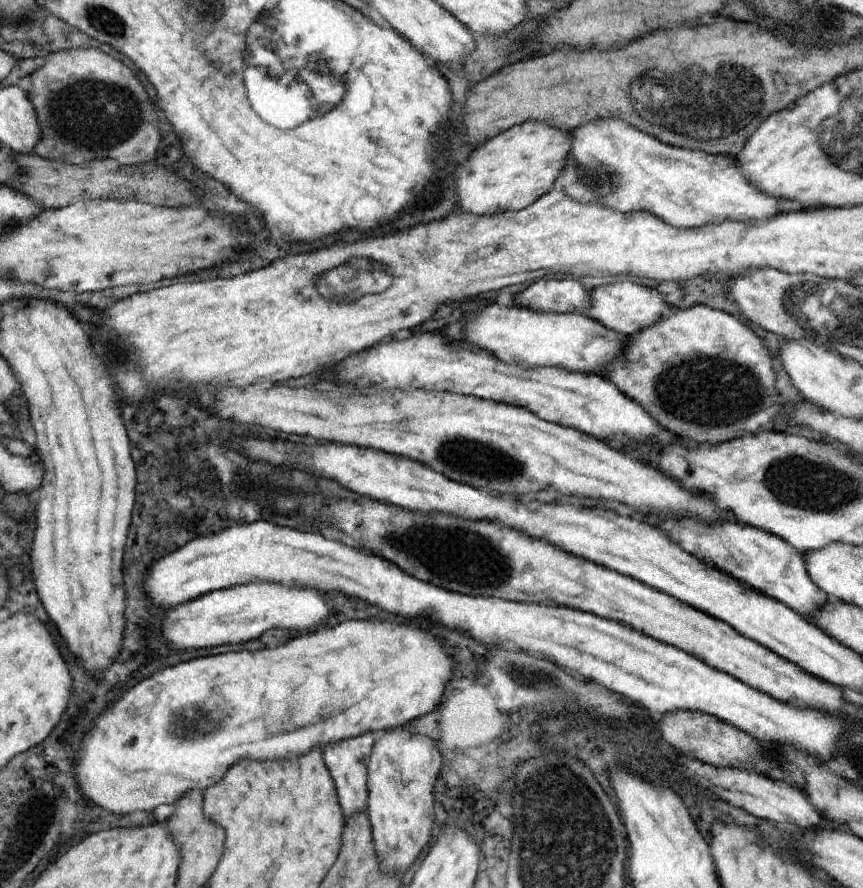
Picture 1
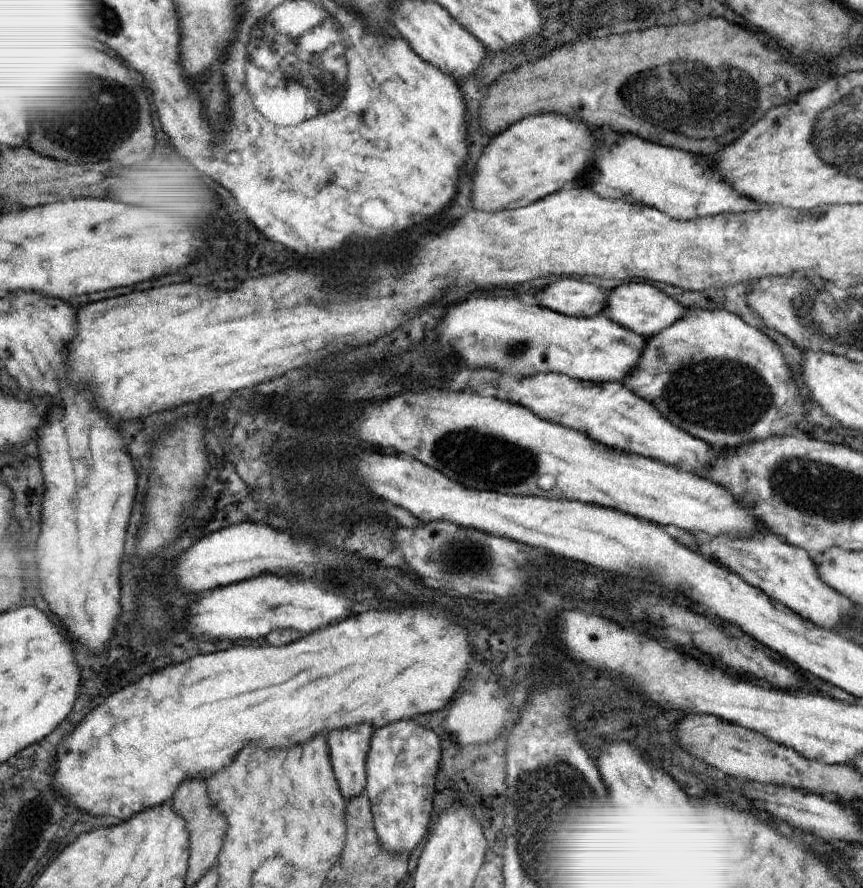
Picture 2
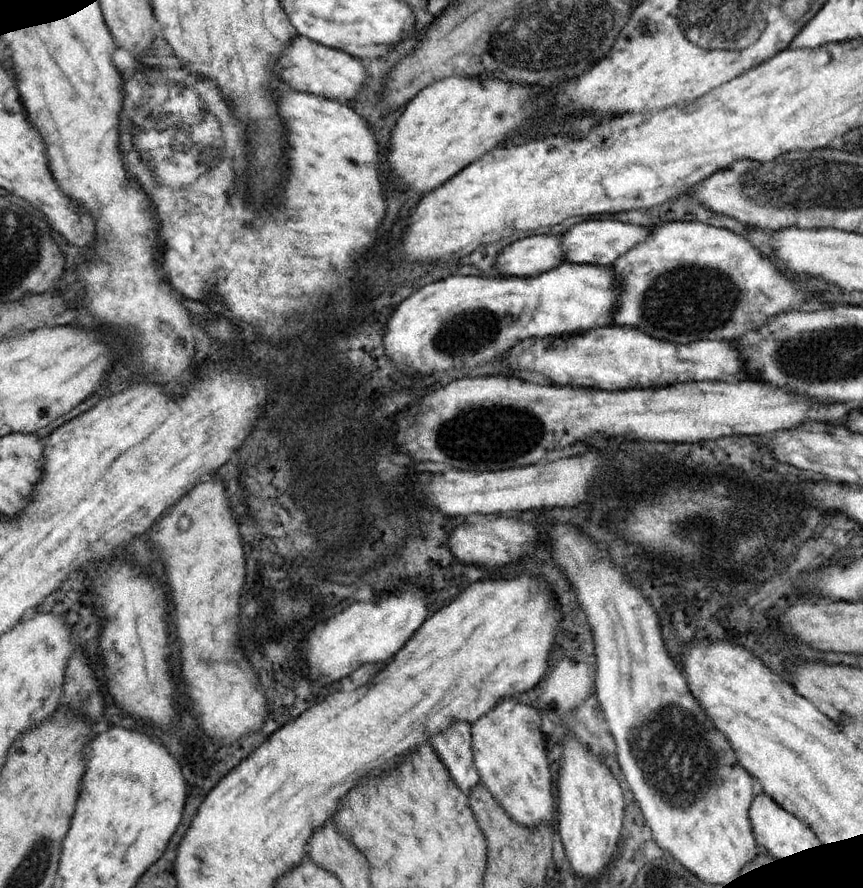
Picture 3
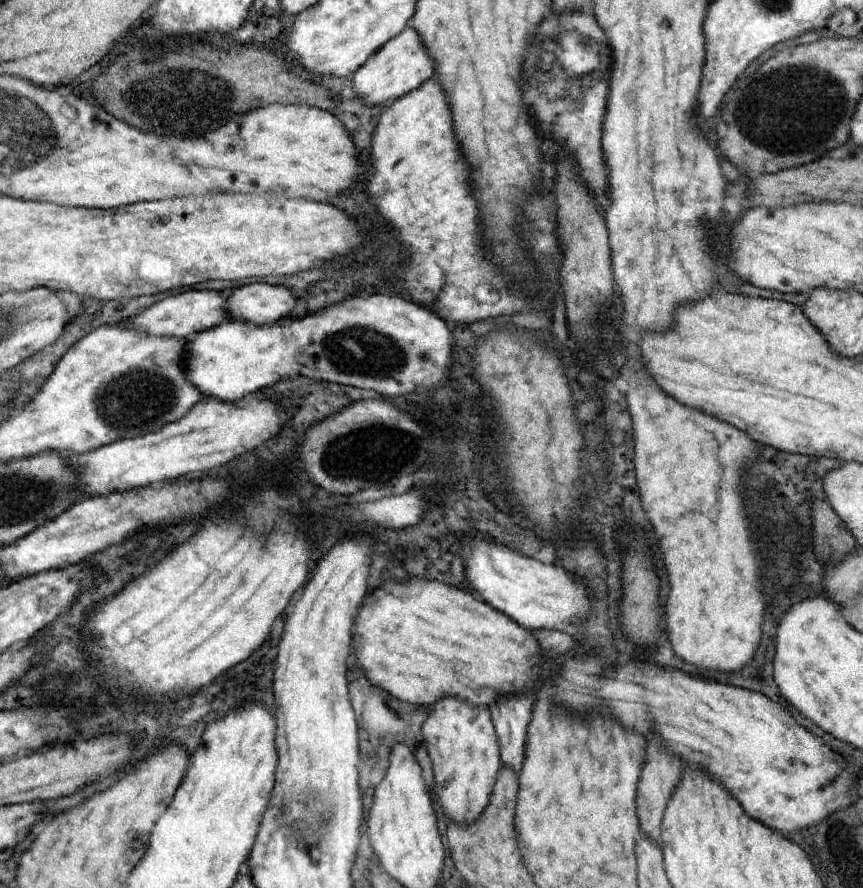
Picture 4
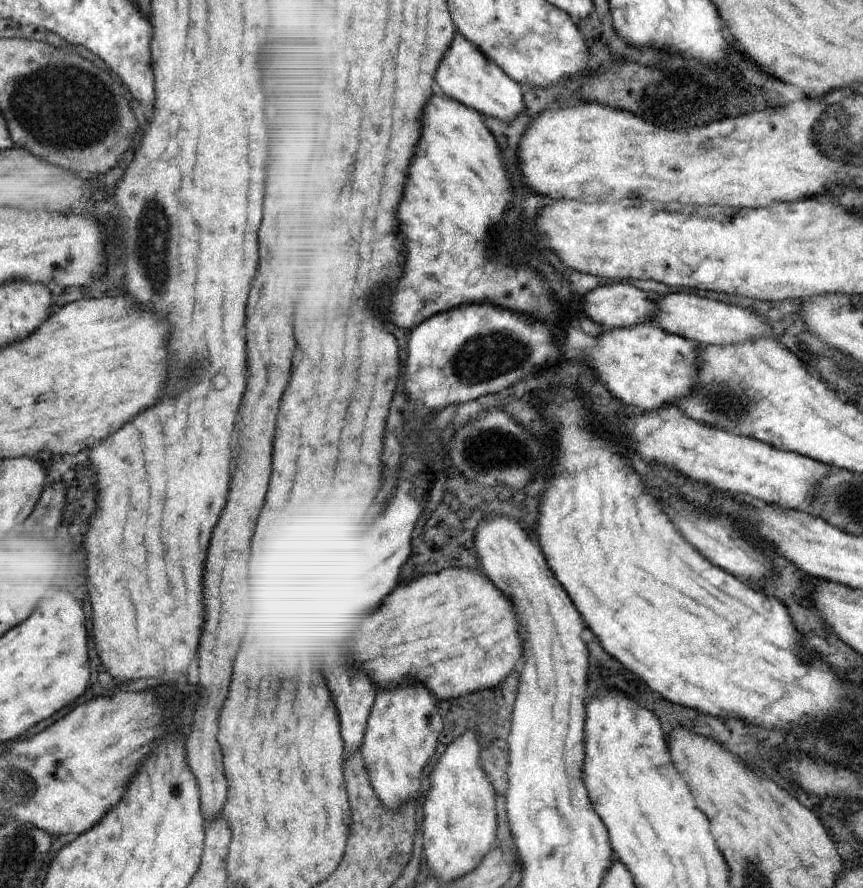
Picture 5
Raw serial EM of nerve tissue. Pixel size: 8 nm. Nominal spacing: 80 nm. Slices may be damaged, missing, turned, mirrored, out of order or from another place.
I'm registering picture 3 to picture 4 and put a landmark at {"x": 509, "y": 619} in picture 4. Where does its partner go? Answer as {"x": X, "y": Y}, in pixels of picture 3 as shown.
{"x": 417, "y": 635}

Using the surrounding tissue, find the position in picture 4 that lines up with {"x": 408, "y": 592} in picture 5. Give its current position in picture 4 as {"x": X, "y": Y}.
{"x": 454, "y": 592}

